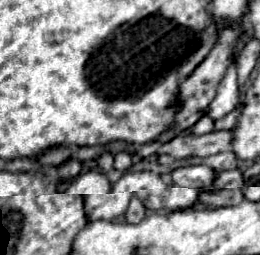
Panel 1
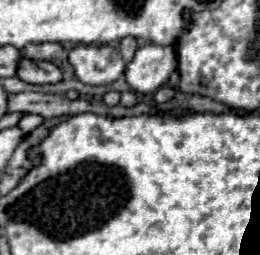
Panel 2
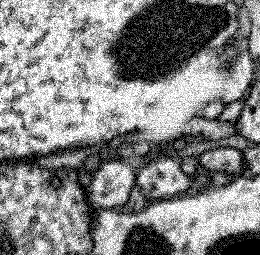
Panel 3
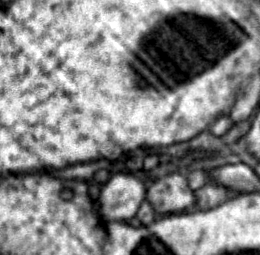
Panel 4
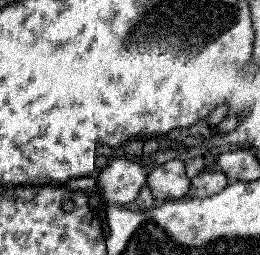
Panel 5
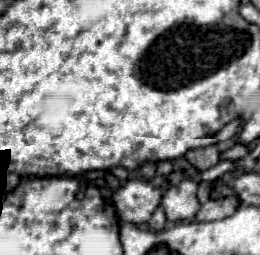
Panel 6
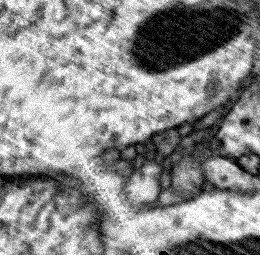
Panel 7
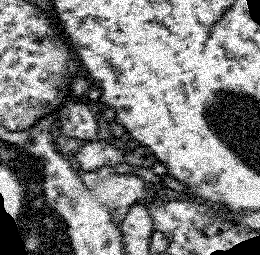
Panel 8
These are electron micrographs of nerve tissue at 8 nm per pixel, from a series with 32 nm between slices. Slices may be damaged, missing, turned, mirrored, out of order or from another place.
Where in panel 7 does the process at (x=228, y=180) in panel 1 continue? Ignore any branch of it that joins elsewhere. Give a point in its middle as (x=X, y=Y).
(x=249, y=163)

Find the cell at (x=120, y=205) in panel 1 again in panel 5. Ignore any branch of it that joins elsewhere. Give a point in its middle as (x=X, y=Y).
(x=119, y=183)

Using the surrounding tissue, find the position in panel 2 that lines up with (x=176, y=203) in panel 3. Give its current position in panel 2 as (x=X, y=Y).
(x=88, y=37)

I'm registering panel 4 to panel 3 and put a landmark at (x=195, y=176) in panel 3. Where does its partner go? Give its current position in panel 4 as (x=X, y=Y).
(x=204, y=191)

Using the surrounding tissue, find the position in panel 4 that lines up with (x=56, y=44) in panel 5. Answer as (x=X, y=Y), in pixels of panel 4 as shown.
(x=68, y=34)

